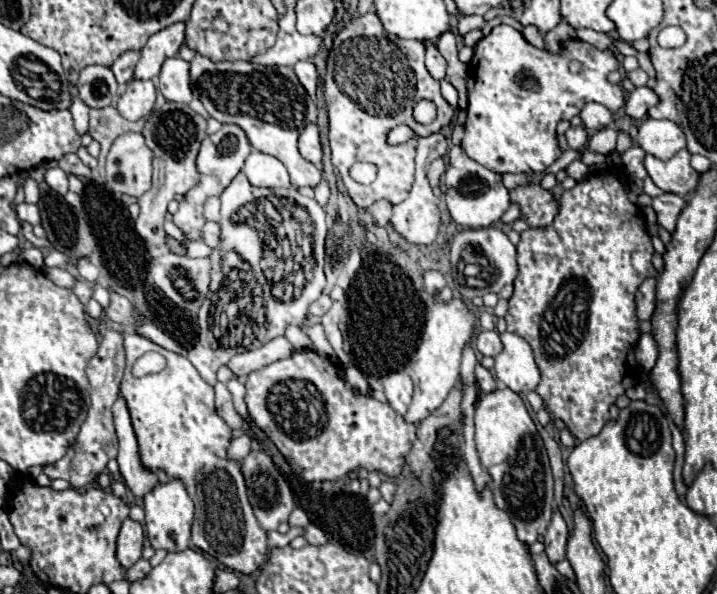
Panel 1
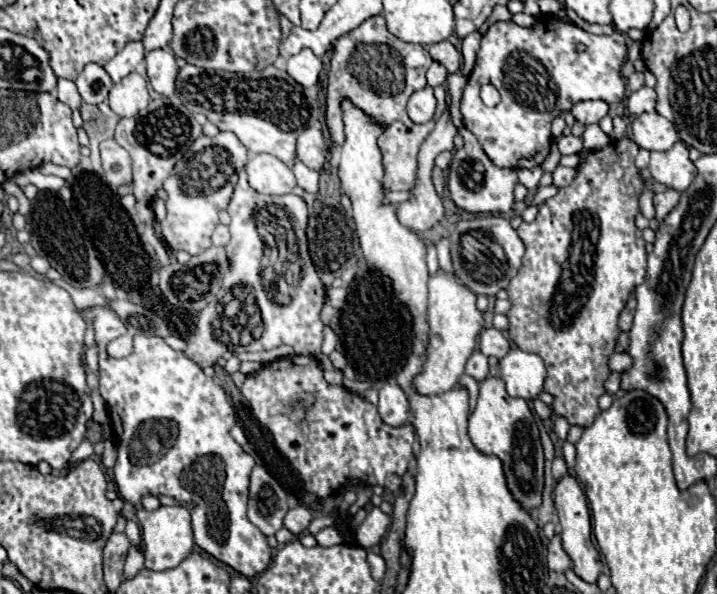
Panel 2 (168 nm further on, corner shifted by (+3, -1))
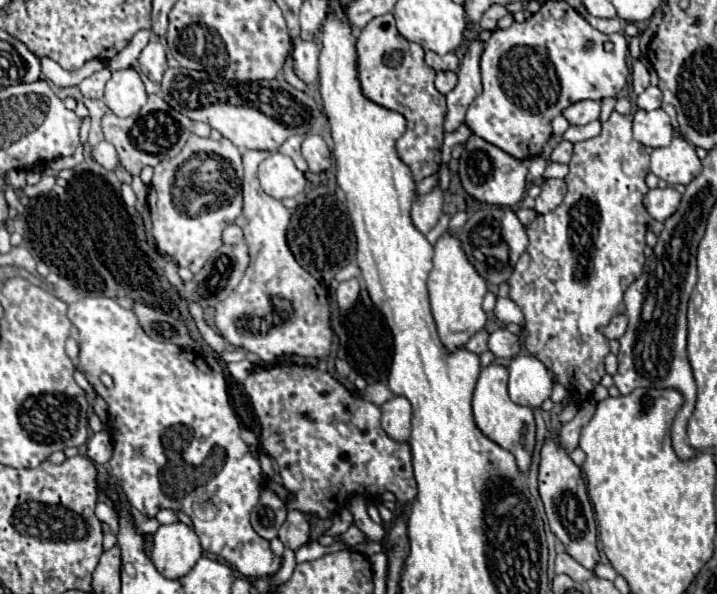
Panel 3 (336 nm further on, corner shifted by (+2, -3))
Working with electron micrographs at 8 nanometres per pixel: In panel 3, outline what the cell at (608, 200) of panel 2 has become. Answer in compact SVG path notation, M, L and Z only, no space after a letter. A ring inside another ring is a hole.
M613 111L597 137L575 143L569 175L565 177L569 191L563 203L547 215L537 215L535 221L527 225L529 247L517 261L509 279L509 299L523 311L523 343L527 351L553 371L557 383L567 387L569 395L563 399L563 405L593 395L593 389L605 375L603 361L609 353L609 339L605 337L603 327L607 327L611 317L625 311L623 293L643 273L645 231L649 219L643 205L643 197L649 191L645 183L647 175L649 155L633 137L633 117Z

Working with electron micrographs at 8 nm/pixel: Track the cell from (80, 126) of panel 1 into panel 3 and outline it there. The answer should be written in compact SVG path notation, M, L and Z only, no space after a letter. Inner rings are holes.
M41 59L41 71L43 71L43 75L45 75L49 81L53 81L57 87L75 87L75 85L79 85L87 75L91 75L91 73L103 69L103 67L105 67L105 63L99 61L99 59L95 59L95 61L85 63L79 71L65 71L65 69L59 67L53 59Z

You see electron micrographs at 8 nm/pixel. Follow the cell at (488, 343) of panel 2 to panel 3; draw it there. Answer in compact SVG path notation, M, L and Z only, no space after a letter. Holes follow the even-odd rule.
M497 329L497 331L489 333L489 351L495 357L511 359L521 351L521 341L517 335L509 333L507 329Z

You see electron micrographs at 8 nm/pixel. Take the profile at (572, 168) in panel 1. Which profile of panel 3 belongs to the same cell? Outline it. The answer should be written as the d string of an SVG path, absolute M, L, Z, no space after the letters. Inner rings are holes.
M547 179L541 187L541 195L535 199L537 201L535 211L537 213L553 211L563 201L565 193L567 193L567 185L563 179Z

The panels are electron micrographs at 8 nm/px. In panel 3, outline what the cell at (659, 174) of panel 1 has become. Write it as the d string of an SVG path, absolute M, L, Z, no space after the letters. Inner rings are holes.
M673 137L669 147L653 149L651 173L671 185L689 185L701 173L701 161L691 143L681 137Z

